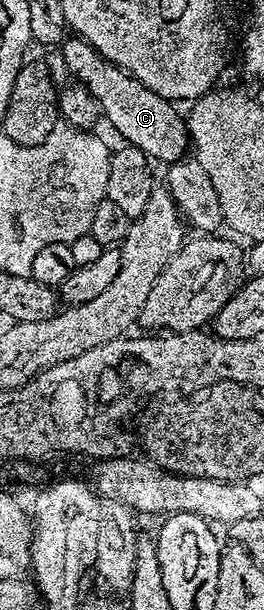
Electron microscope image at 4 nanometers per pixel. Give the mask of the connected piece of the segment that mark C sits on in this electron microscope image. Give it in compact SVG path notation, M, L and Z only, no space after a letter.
M72 36L63 43L64 62L79 85L85 86L92 94L97 107L108 117L108 122L124 137L129 146L136 146L147 158L156 158L163 164L181 161L189 153L190 139L185 119L176 115L177 107L167 98L150 92L126 70L114 66L101 58L90 43L79 36Z

